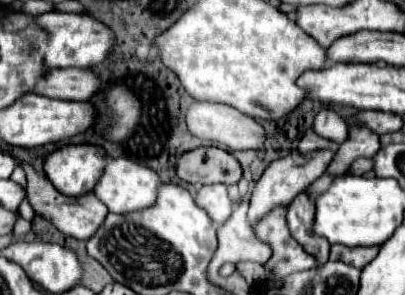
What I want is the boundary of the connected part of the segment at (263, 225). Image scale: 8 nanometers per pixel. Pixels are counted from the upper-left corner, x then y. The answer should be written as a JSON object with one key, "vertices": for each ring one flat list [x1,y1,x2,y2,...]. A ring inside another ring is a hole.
{"vertices":[[283,208,269,212,263,220,259,220,255,224,253,230,261,240,269,242,271,248,273,248,273,256,265,266,269,276,285,278,285,274,291,274,291,272,297,272,297,270,311,270,311,268,321,266,317,262,317,258,307,254,305,248,299,246,291,238,291,234,287,230]]}

